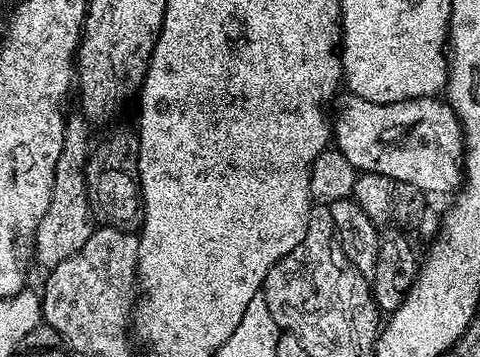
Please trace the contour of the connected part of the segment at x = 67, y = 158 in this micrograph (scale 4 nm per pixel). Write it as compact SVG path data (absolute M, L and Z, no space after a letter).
M81 115L65 117L64 146L60 150L60 162L56 162L56 174L52 186L52 198L48 202L48 210L44 210L44 218L40 218L38 229L34 232L32 245L33 255L43 264L43 269L56 267L64 258L72 258L84 242L88 242L92 231L90 203L86 197L86 157L91 151L90 128Z

